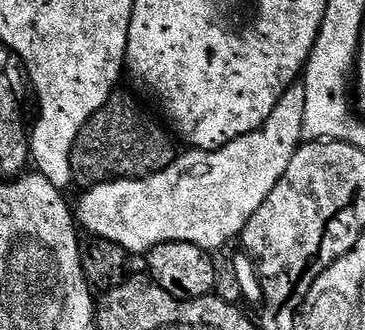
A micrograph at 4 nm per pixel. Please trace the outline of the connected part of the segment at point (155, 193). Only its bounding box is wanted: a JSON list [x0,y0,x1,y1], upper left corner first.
[77,83,305,255]

